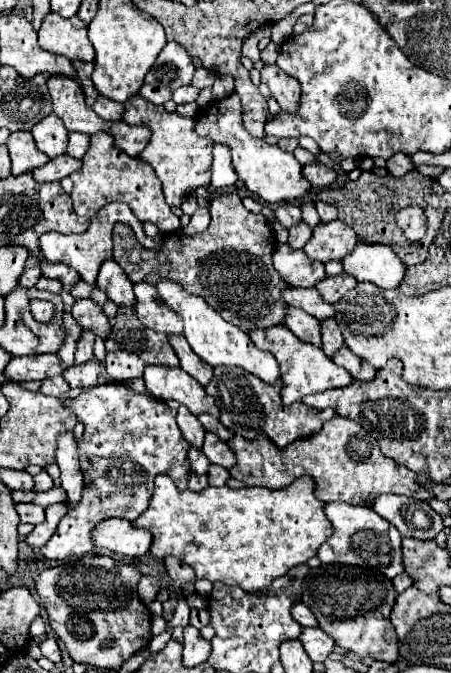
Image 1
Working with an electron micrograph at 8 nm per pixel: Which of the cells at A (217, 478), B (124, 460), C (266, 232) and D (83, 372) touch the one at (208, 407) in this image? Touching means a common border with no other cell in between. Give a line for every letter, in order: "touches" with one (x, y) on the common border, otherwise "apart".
A: apart
B: touches (155, 397)
C: apart
D: apart

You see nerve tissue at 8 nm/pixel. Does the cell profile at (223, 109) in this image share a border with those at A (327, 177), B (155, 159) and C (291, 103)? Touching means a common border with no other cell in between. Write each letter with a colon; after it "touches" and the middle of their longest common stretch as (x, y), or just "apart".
A: touches (306, 177)
B: touches (201, 135)
C: apart

